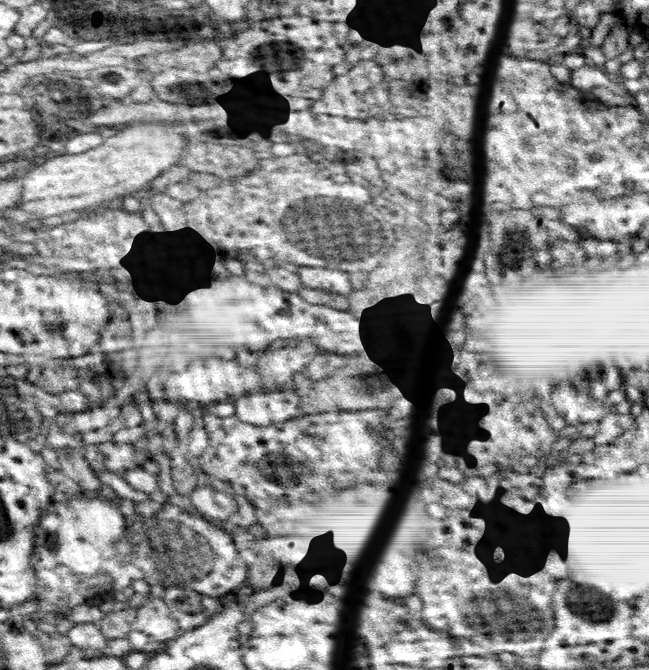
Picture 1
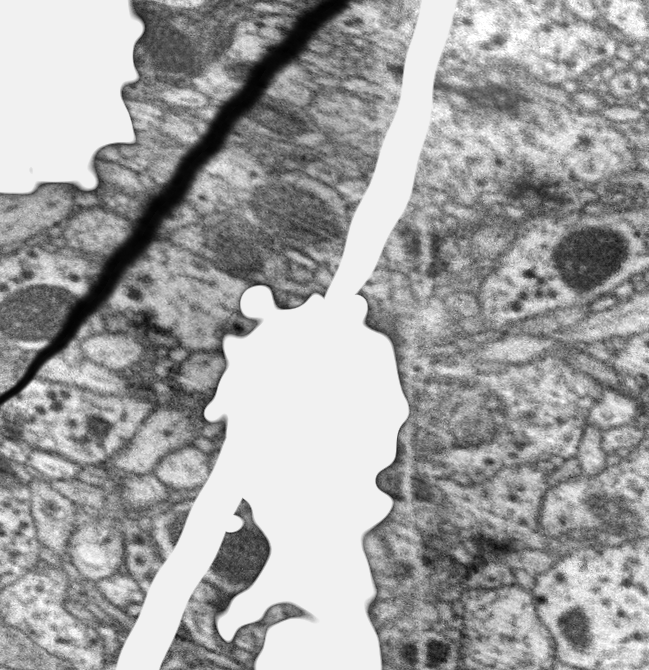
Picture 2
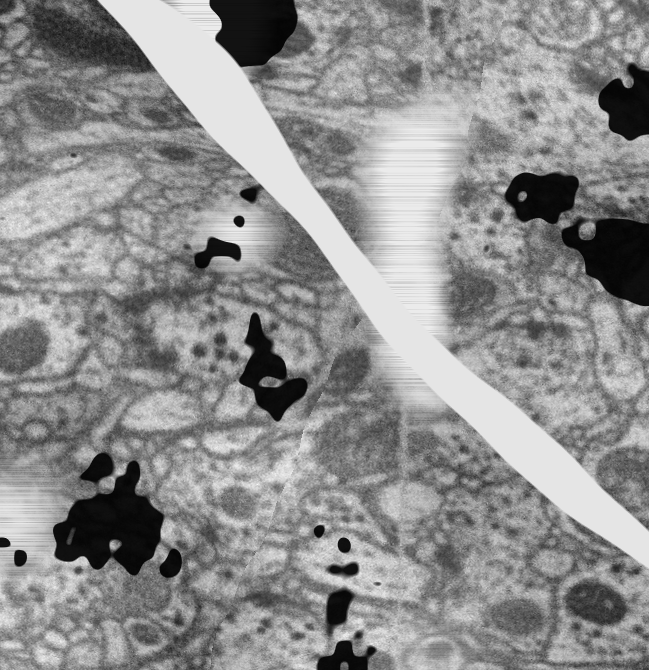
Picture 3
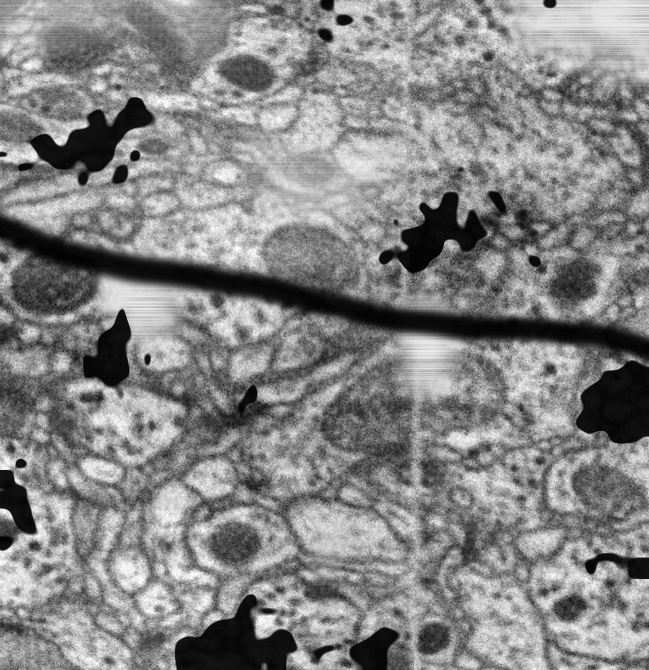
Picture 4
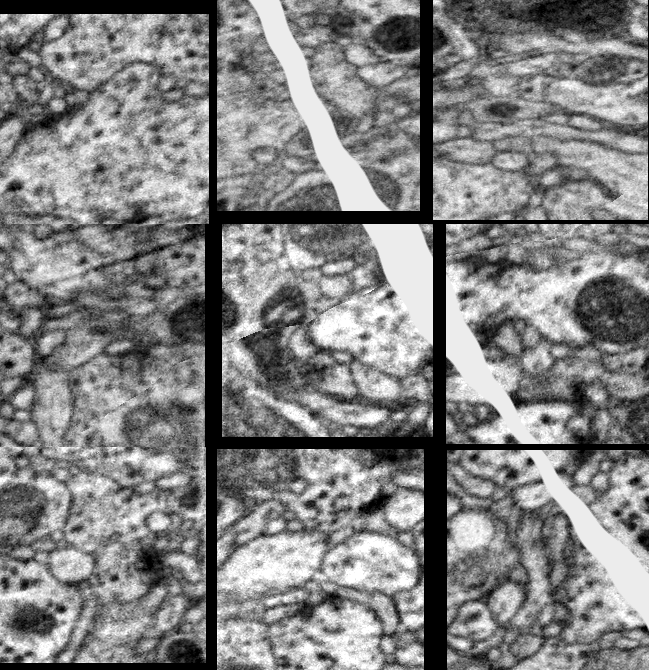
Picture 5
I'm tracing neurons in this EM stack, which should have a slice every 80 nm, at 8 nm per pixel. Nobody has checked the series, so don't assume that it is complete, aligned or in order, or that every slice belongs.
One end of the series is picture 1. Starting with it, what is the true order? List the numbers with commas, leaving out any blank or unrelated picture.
1, 3, 5, 4, 2

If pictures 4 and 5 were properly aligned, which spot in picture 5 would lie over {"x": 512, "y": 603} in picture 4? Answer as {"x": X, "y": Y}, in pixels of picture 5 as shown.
{"x": 105, "y": 621}

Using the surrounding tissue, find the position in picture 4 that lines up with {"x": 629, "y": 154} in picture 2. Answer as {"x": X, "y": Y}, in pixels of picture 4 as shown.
{"x": 607, "y": 169}

